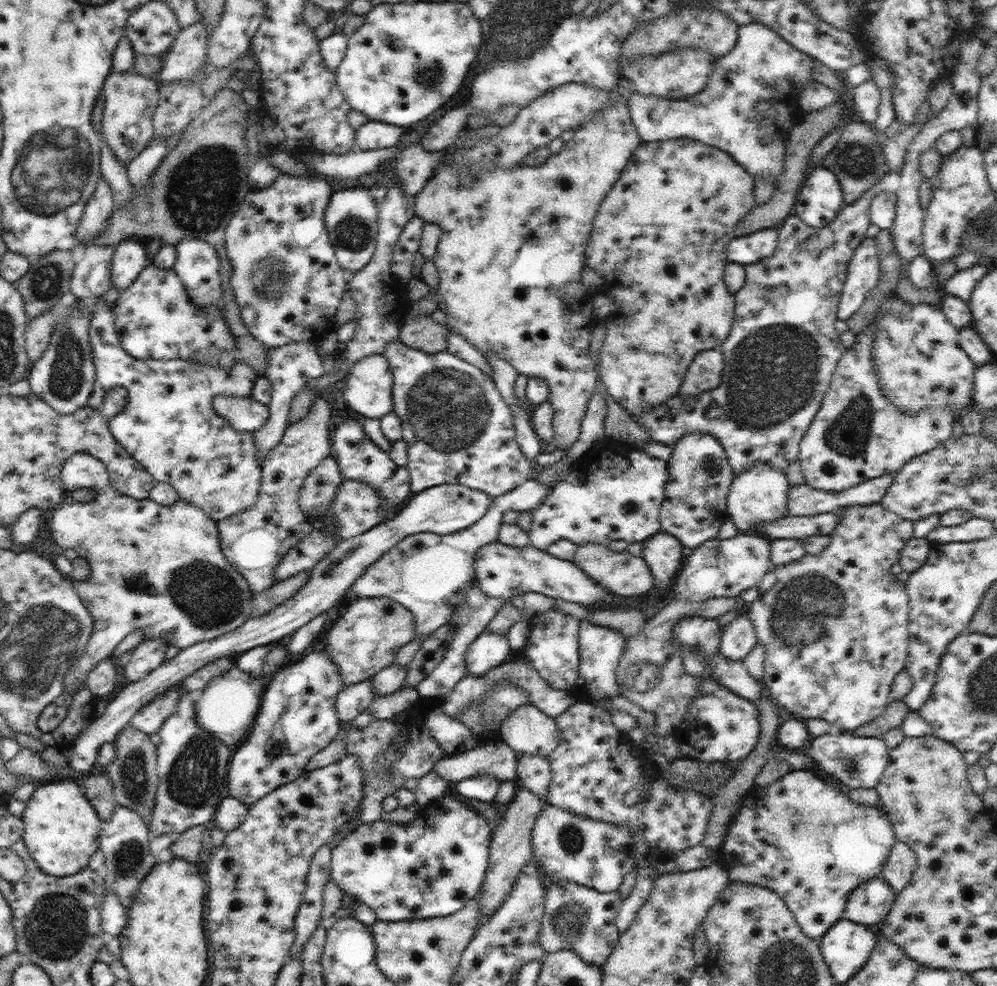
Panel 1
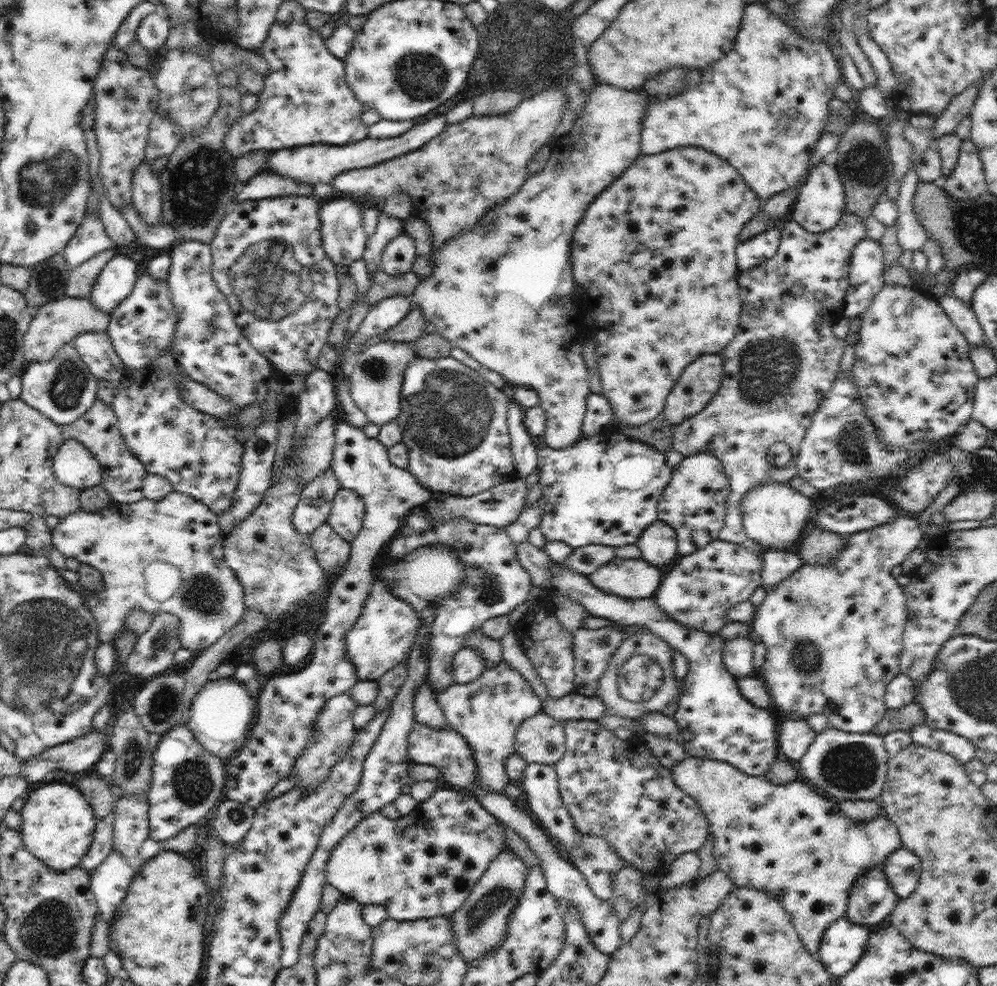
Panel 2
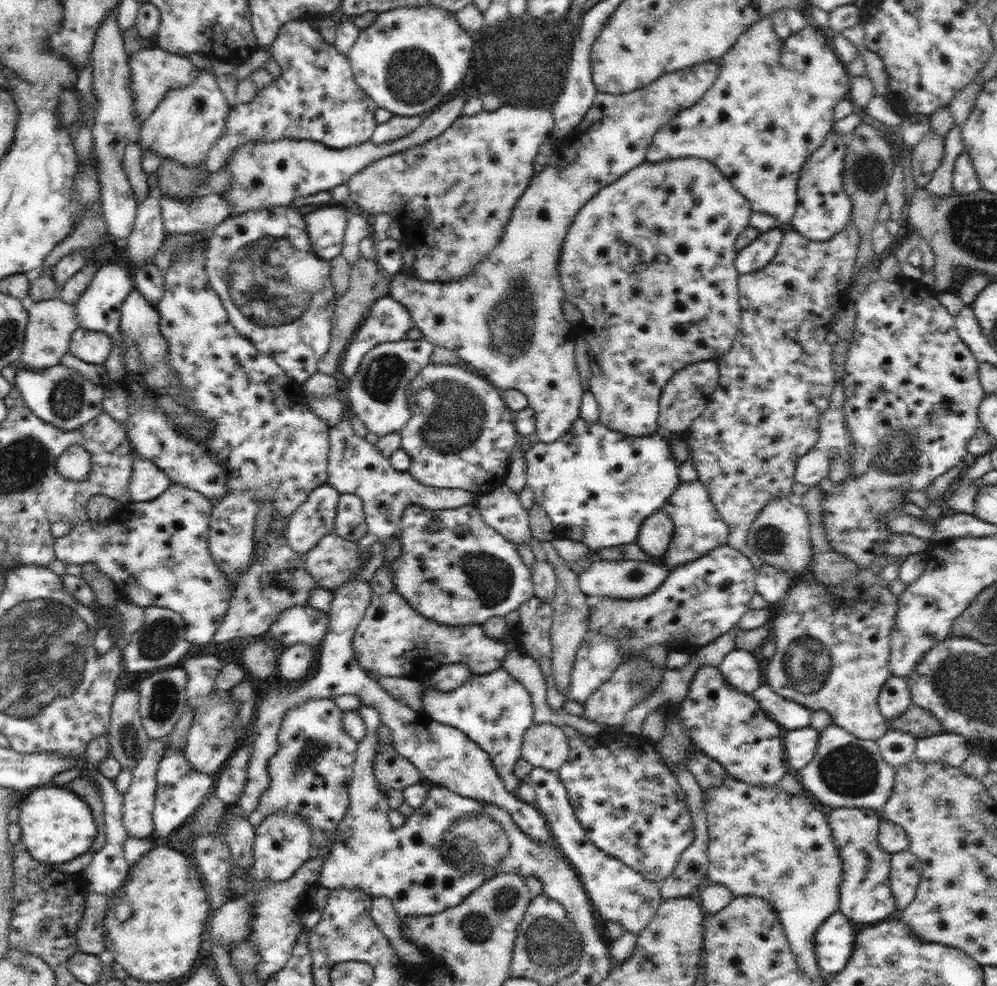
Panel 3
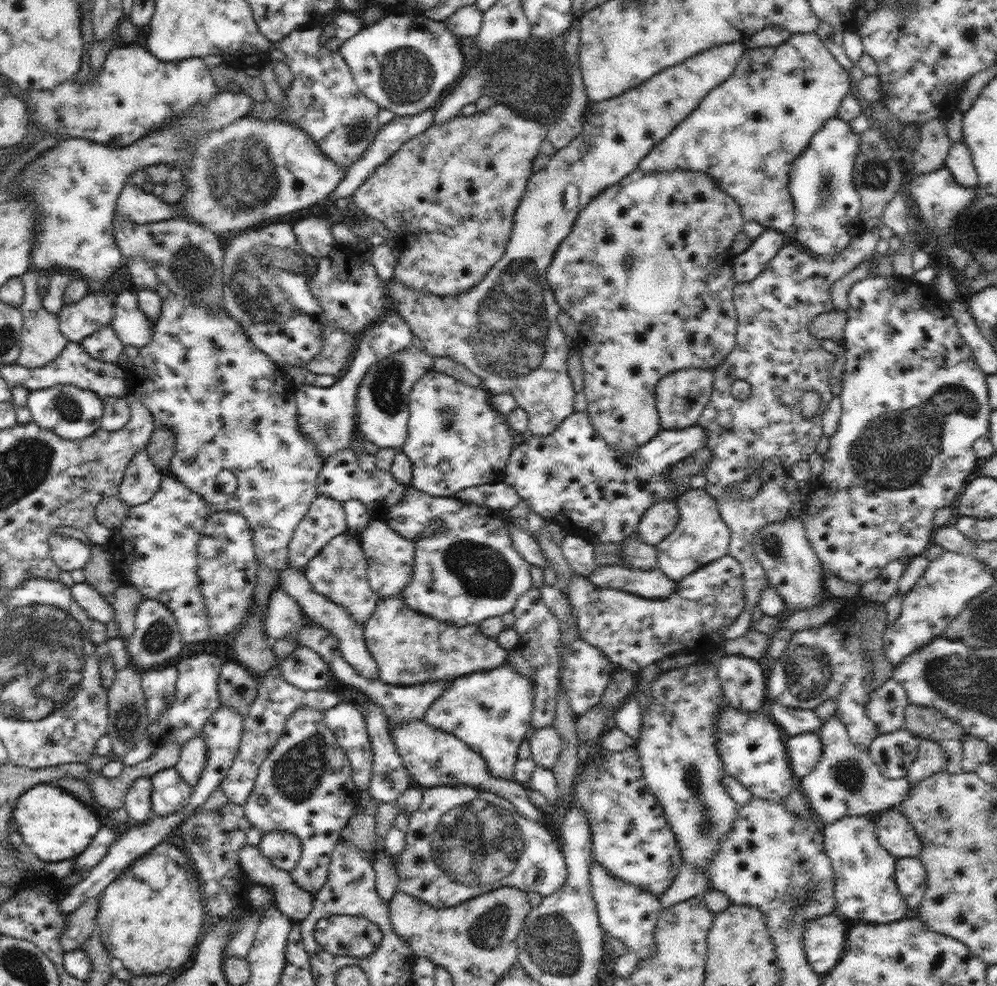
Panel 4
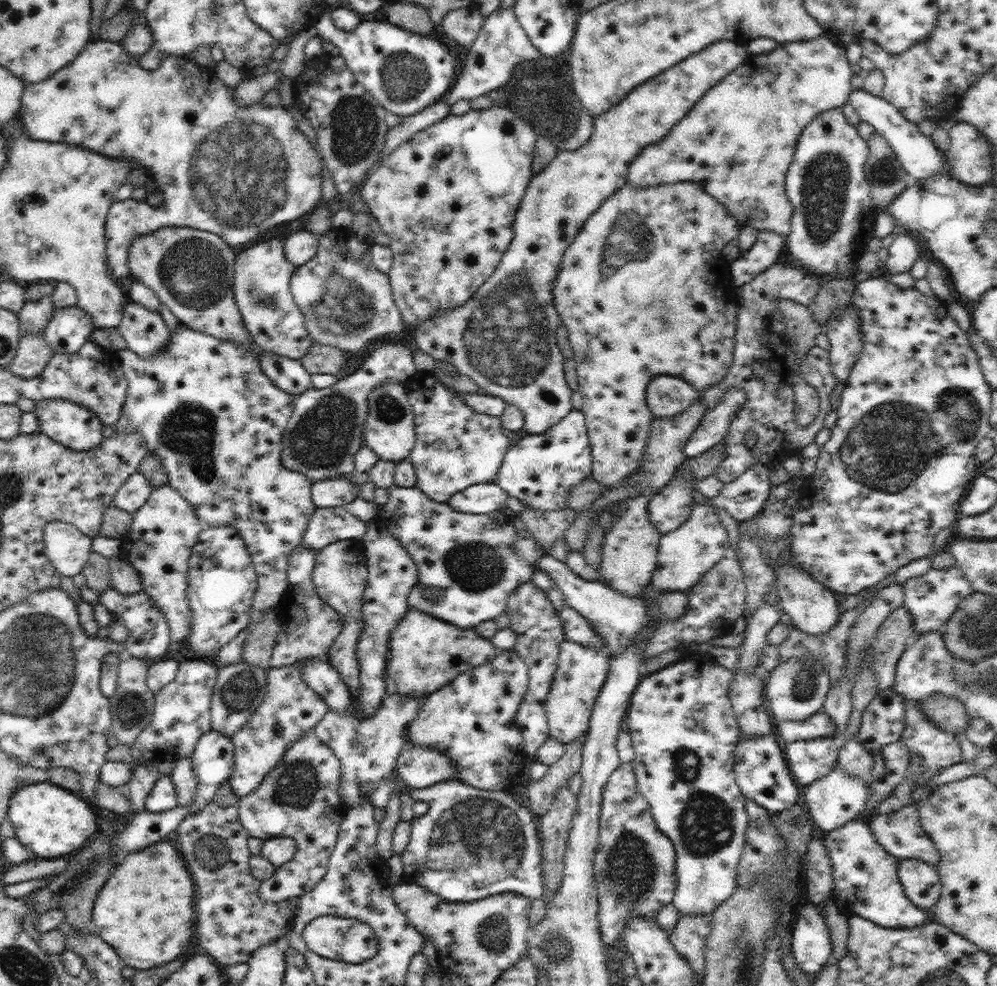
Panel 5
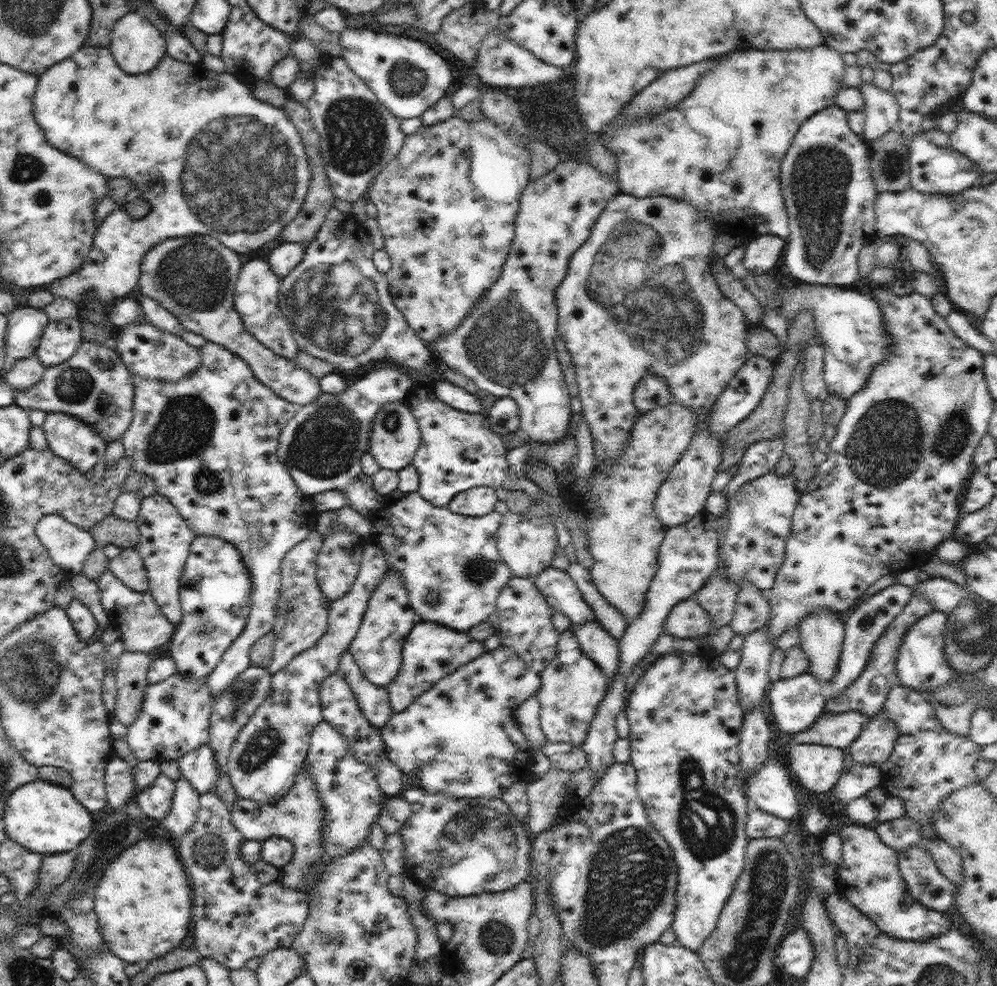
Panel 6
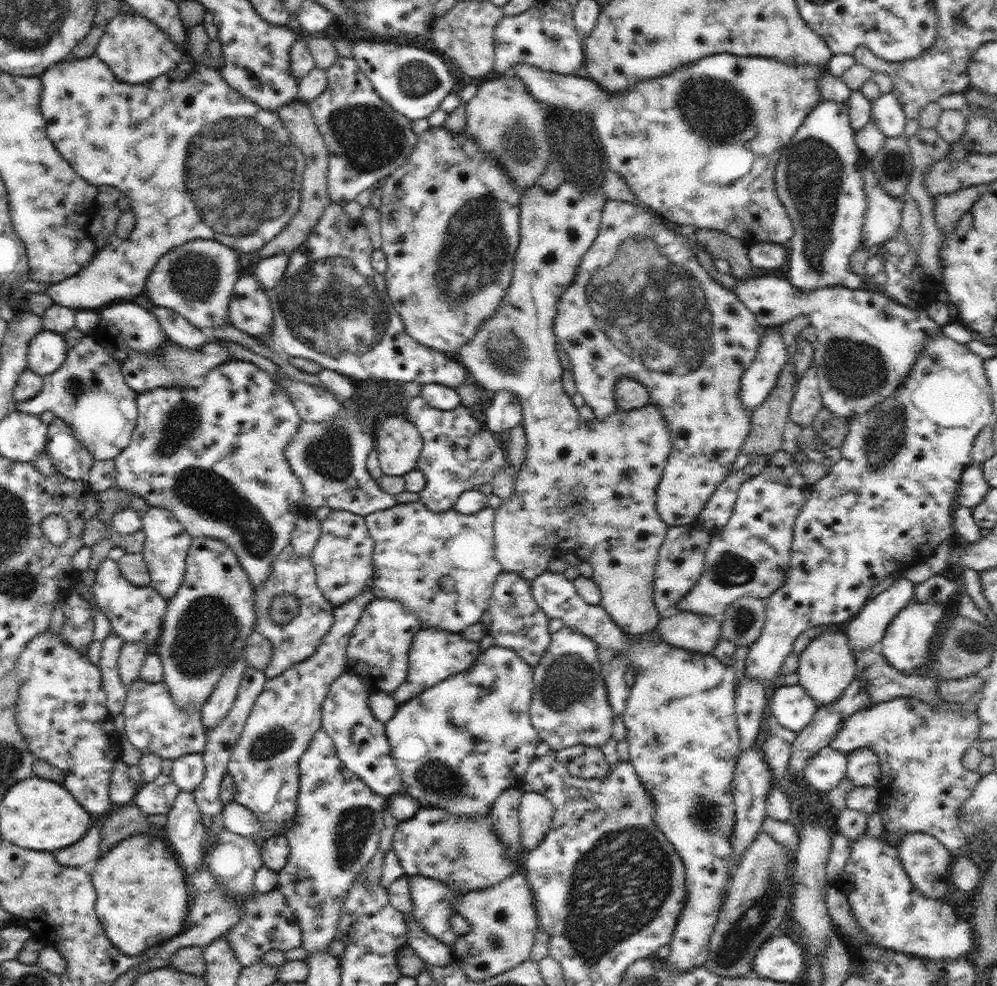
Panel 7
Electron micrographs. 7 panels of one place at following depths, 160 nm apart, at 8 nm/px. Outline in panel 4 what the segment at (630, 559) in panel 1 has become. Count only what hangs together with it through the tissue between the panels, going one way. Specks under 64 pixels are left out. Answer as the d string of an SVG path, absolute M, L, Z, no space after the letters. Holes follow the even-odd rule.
M623 563L597 565L588 577L596 588L616 588L642 598L666 600L676 591L676 583L656 568L628 568Z

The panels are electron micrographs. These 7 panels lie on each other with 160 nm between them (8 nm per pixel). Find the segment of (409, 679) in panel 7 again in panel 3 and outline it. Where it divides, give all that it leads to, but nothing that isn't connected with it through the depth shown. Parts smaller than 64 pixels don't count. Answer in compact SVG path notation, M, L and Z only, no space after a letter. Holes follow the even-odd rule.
M388 566L379 567L369 581L371 601L353 636L353 653L358 664L374 676L427 680L441 666L463 662L474 674L486 674L503 667L509 648L501 639L486 636L481 625L446 626L414 610L392 583Z

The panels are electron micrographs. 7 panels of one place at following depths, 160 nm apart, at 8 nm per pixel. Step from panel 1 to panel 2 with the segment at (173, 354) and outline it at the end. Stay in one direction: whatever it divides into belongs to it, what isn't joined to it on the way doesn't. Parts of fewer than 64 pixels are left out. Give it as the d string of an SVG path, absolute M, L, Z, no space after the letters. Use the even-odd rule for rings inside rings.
M144 268L139 274L132 292L109 315L107 328L120 360L136 370L151 365L158 355L171 350L178 320L167 280L154 280Z

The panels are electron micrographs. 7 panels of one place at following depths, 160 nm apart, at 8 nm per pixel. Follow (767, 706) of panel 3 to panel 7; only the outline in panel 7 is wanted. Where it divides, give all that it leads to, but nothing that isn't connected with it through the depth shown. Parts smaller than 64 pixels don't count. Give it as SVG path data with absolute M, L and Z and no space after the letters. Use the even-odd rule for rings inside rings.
M896 697L876 706L868 706L851 714L844 720L830 746L843 753L857 748L871 748L879 758L881 780L878 806L882 824L887 832L899 836L921 832L932 835L952 853L969 844L969 838L959 825L959 808L970 796L981 779L978 771L962 766L962 757L979 736L980 720L977 711L961 711L961 703L931 705L914 697Z

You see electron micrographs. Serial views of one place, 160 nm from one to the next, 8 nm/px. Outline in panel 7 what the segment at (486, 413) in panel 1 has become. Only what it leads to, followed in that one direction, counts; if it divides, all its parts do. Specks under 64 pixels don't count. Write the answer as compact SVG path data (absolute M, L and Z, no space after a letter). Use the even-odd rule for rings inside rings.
M419 394L408 400L406 404L406 416L414 424L418 432L422 435L422 451L417 463L417 468L426 478L426 487L422 492L418 492L420 501L434 513L444 513L455 509L456 503L463 492L474 489L478 490L482 485L490 484L492 478L500 472L506 470L505 450L500 444L499 437L488 428L484 429L482 423L472 416L469 407L457 406L454 410L440 410L432 408L426 400Z

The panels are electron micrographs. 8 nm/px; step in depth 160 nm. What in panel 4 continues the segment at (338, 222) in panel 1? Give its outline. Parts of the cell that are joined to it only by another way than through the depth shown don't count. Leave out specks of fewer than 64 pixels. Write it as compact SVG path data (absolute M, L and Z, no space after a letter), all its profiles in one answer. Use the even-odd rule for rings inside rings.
M326 217L304 218L296 222L293 231L302 250L317 259L328 256L336 247L331 226L332 223Z

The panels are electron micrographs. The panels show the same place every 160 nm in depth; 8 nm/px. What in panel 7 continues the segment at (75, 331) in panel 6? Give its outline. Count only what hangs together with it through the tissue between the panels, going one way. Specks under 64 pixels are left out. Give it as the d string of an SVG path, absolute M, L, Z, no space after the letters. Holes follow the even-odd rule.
M44 329L28 345L27 368L42 377L52 374L63 364L68 350L62 334Z

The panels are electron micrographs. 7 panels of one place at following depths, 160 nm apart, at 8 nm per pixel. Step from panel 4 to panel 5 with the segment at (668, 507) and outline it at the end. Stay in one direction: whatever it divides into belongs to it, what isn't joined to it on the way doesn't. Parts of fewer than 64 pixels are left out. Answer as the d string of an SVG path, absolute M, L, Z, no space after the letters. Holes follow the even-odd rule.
M677 478L651 497L648 518L662 534L676 530L690 519L692 505L695 504L693 490L696 489L696 481Z

